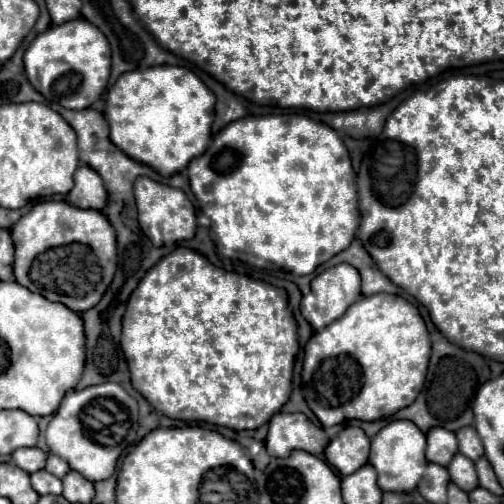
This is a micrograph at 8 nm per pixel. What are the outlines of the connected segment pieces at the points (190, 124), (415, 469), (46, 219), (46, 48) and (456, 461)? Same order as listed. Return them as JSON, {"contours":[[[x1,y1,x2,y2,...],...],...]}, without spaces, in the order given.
{"contours":[[[159,65,149,69,135,69,123,73,117,83,107,93,105,119,111,129,111,141,127,153,131,159,155,169,163,177,171,177,183,171,191,159,205,153,211,139,215,95,205,87,205,83,185,67]],[[391,421,371,439,369,463,377,471,377,485,381,491,411,493,417,489,419,479,425,473,425,435,411,421]],[[41,201,27,215,23,215,17,225,13,225,11,237,15,243,15,281,49,301,63,303,75,313,95,307,113,281,117,269,115,233,109,221,95,209,77,209,65,201]],[[83,17,65,25,51,25,45,33,33,39,23,57,29,83,51,103,65,109,91,107,107,87,111,69,111,49,105,35]],[[457,453,457,455,453,457,453,461,449,463,447,471,449,471,449,475,451,475,451,481,453,481,459,489,463,489,463,491,467,491,467,493,473,491,473,489,479,485,473,461,469,461,469,459,467,459,465,455,461,455,461,453]]]}

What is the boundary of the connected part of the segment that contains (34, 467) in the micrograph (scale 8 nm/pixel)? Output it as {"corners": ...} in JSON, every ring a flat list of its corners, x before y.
{"corners":[[37,447,17,449,17,451,13,451,11,457,13,457,13,463,19,469,27,471,27,473,35,473,35,471,43,469,45,467,45,461,47,461,47,455,41,449,37,449]]}

